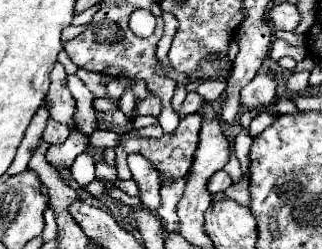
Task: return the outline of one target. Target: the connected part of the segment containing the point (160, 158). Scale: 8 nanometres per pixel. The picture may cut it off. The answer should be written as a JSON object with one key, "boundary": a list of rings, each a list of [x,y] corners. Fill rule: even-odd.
{"boundary":[[[192,114],[192,116],[182,118],[178,128],[172,134],[164,134],[158,140],[154,140],[154,138],[138,138],[138,136],[122,138],[120,146],[128,154],[132,154],[132,152],[144,154],[154,164],[154,168],[160,172],[162,182],[174,182],[178,178],[184,178],[188,174],[190,166],[192,166],[192,158],[194,158],[194,152],[196,152],[196,146],[198,146],[198,132],[200,132],[200,116]]]}

